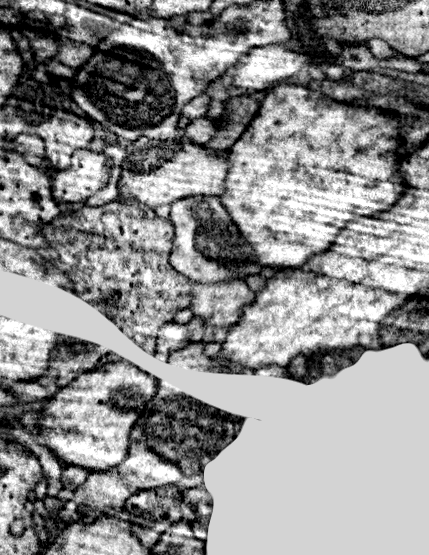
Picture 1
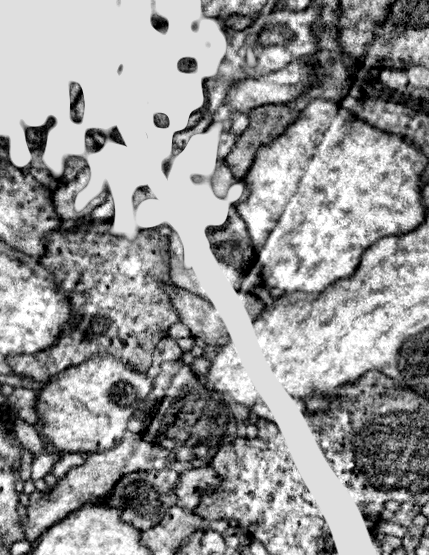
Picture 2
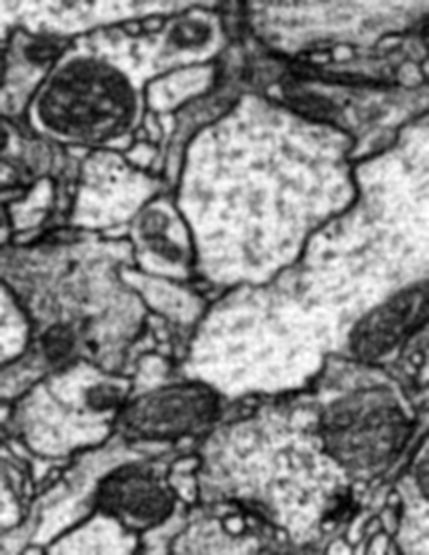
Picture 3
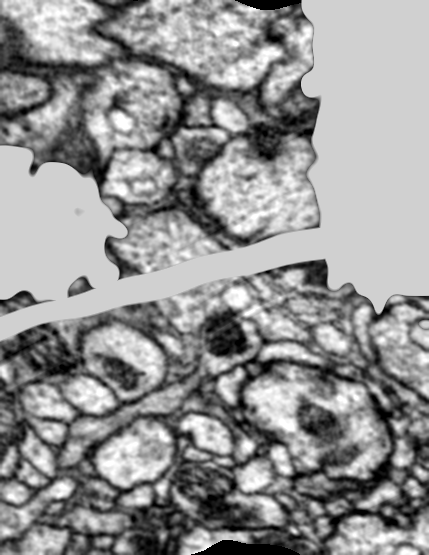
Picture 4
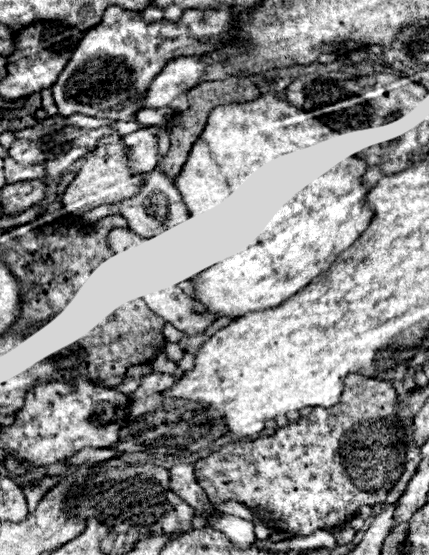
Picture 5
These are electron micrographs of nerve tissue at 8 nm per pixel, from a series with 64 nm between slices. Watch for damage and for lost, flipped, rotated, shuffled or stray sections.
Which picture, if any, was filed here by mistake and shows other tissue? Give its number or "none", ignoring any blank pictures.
4

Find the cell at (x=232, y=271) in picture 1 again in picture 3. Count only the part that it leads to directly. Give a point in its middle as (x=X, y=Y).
(x=163, y=247)

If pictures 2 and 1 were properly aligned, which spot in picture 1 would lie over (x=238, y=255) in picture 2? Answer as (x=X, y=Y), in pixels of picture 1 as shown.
(x=216, y=240)

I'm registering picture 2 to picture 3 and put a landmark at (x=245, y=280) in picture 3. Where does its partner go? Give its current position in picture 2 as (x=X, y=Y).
(x=293, y=287)

